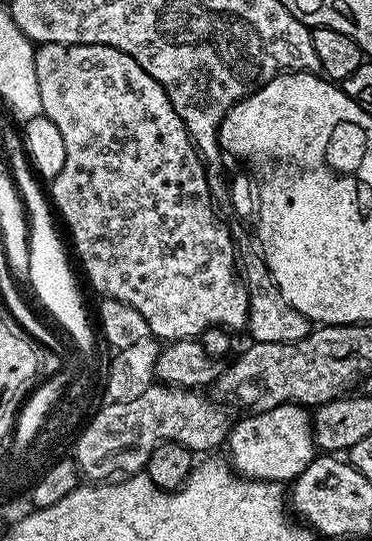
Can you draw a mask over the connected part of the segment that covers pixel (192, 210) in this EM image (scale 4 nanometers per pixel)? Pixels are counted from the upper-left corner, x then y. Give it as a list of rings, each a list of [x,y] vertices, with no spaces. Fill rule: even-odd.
[[[38,45],[34,51],[34,62],[42,113],[52,119],[56,127],[60,127],[60,135],[64,139],[64,168],[60,170],[60,175],[49,182],[48,193],[61,224],[63,221],[70,232],[68,241],[72,246],[73,256],[76,261],[78,256],[91,287],[102,297],[115,297],[117,301],[128,303],[128,307],[136,307],[136,311],[144,315],[144,323],[148,323],[151,334],[159,338],[166,337],[162,339],[167,342],[183,341],[189,337],[201,338],[206,335],[201,333],[206,333],[217,325],[223,325],[226,329],[245,330],[249,319],[249,295],[247,286],[240,280],[239,266],[238,269],[234,266],[234,241],[230,238],[225,223],[214,210],[216,198],[206,178],[206,166],[198,152],[198,146],[184,127],[184,119],[176,115],[176,107],[172,107],[161,83],[152,79],[152,75],[148,75],[148,71],[144,71],[144,67],[140,67],[140,63],[132,59],[132,55],[107,45]]]

